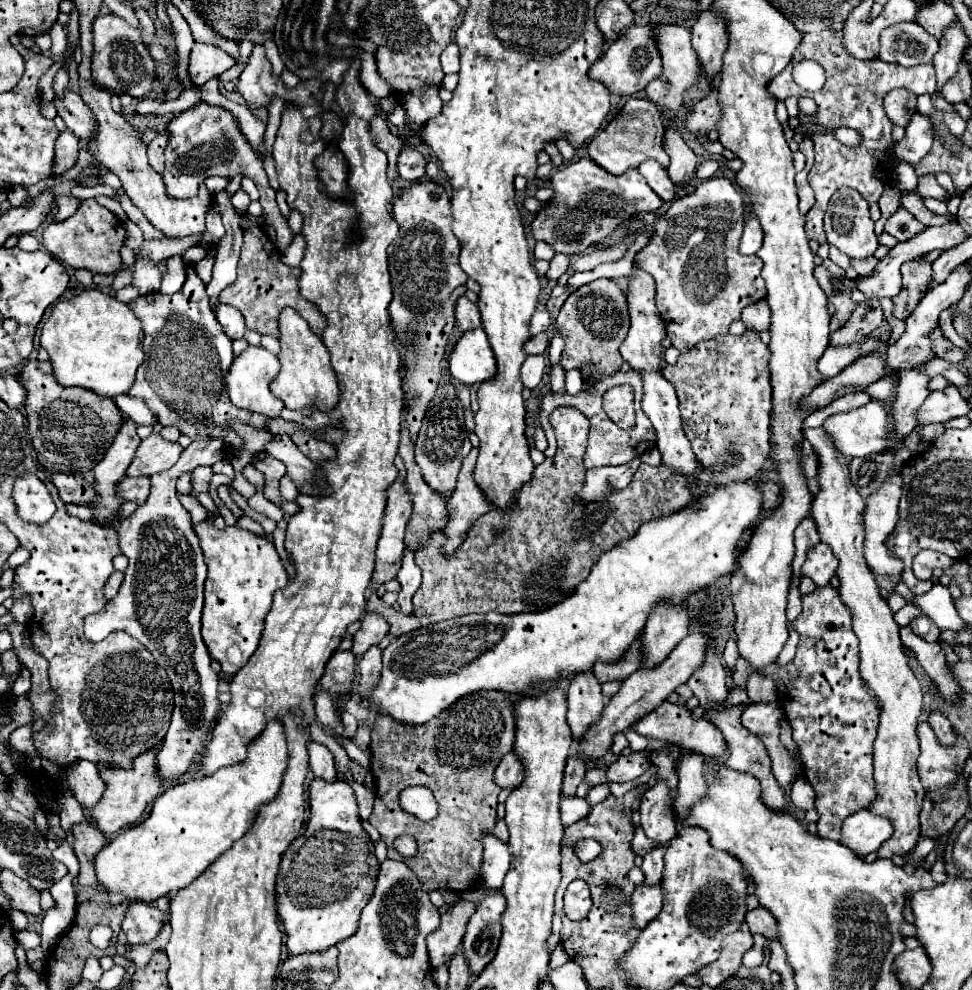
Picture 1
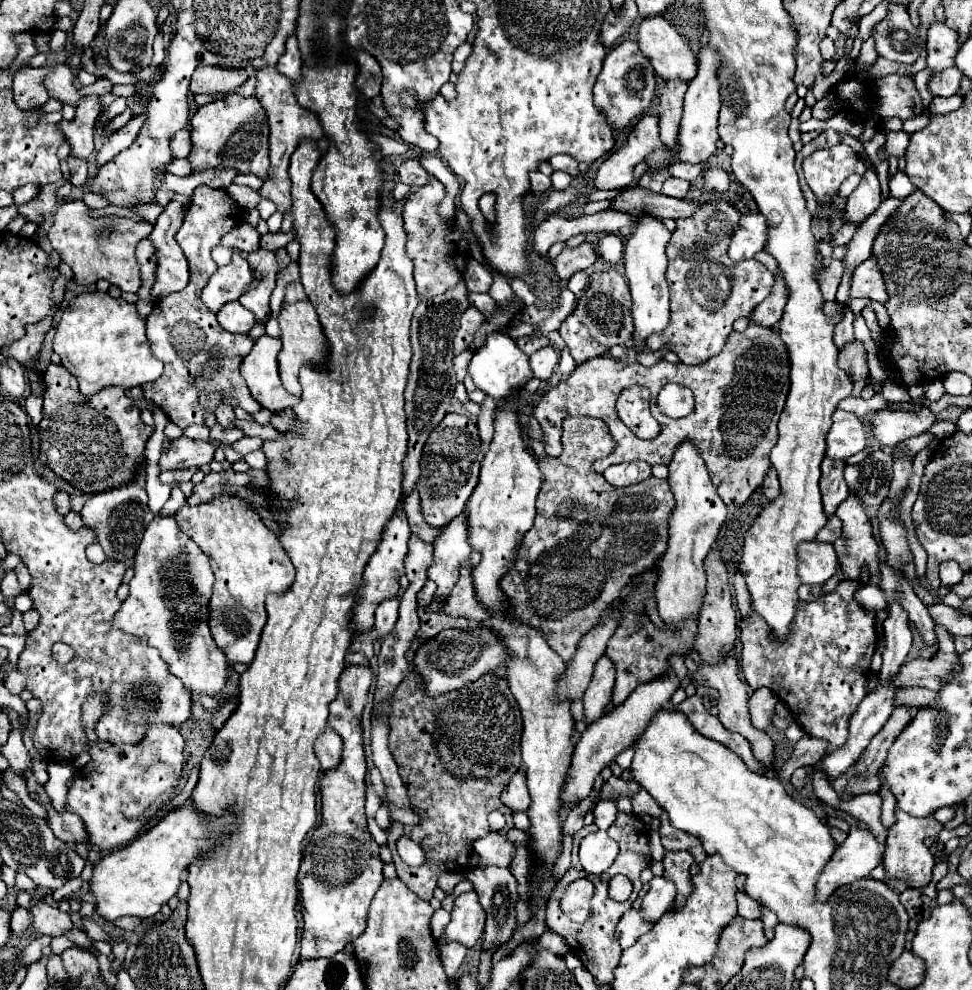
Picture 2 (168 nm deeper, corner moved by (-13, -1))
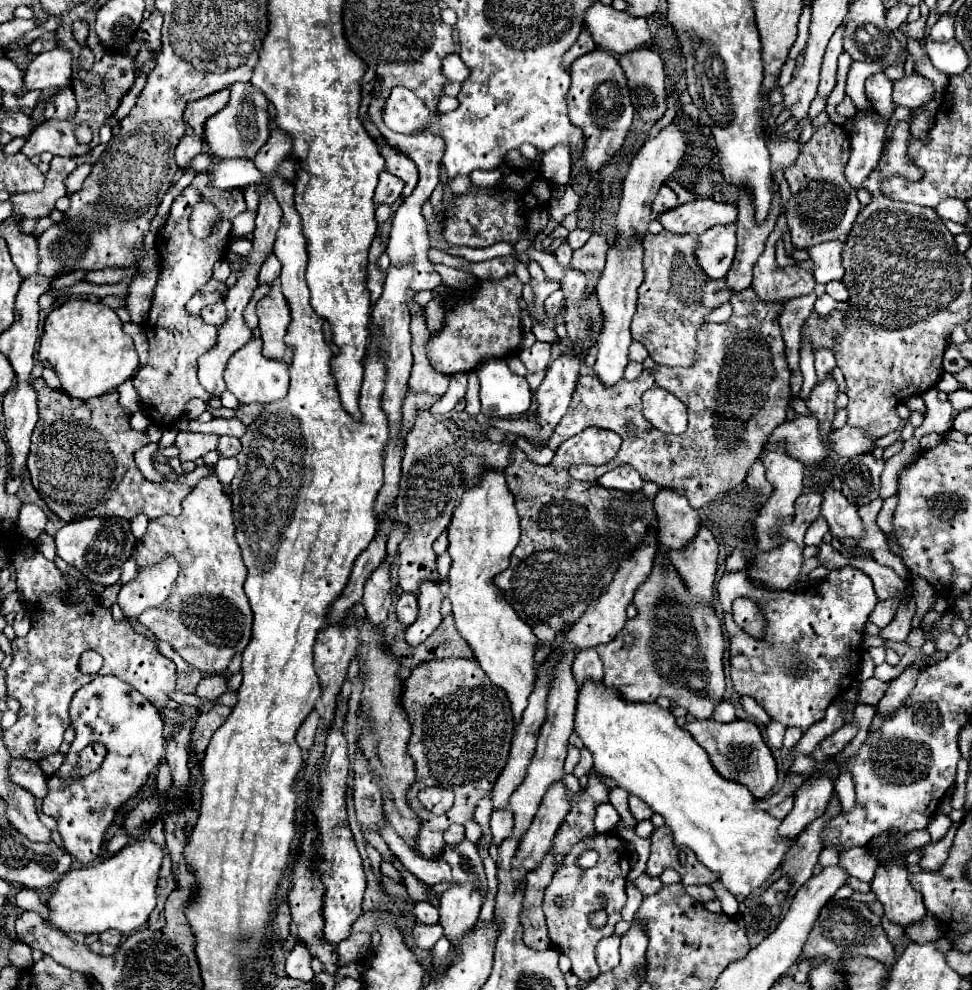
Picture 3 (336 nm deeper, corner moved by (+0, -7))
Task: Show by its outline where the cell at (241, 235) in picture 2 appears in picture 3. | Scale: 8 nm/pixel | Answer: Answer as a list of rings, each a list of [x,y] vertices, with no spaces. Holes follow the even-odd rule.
[[[244,211],[244,213],[240,213],[240,215],[232,221],[232,223],[234,223],[232,235],[234,235],[234,237],[244,237],[244,235],[252,233],[252,231],[254,231],[254,219],[256,219],[256,211]]]

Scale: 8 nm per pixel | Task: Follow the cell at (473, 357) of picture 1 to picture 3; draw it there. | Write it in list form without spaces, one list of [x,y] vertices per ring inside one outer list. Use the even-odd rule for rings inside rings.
[[[488,359],[478,369],[480,401],[486,417],[518,417],[530,409],[532,391],[524,377],[514,375],[506,359]]]

